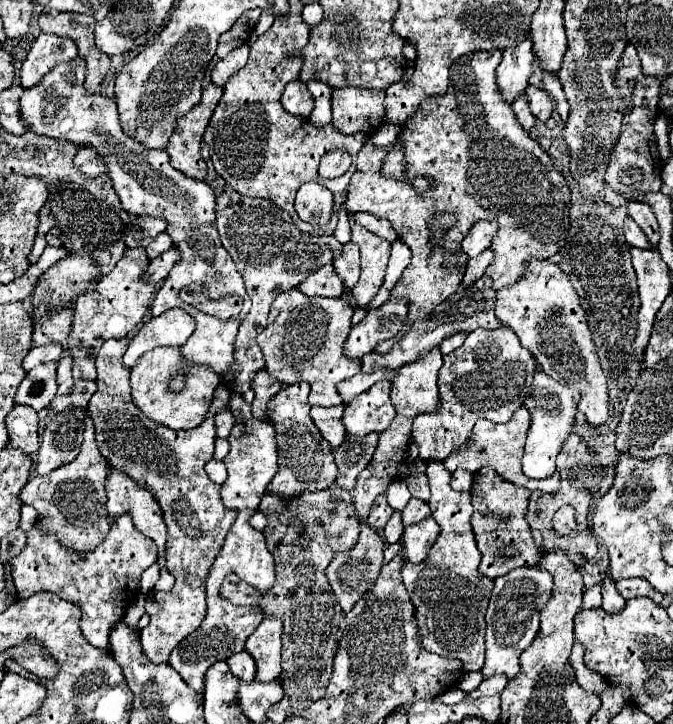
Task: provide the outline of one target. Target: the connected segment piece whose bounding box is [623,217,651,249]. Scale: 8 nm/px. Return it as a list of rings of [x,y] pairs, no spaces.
[[[631,217],[625,219],[623,231],[625,231],[625,239],[627,239],[629,245],[633,245],[633,247],[641,247],[641,249],[649,249],[649,247],[651,247],[651,243],[647,241],[647,235],[643,233],[643,229],[641,229]]]

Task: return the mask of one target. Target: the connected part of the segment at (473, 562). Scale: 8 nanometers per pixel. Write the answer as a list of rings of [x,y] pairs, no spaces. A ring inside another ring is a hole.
[[[429,461],[425,473],[431,489],[427,505],[431,507],[431,517],[439,523],[441,533],[431,547],[427,561],[417,565],[405,563],[403,583],[415,605],[423,647],[441,657],[461,659],[465,671],[479,671],[485,661],[485,611],[493,591],[493,579],[483,577],[477,569],[481,553],[469,523],[473,513],[471,495],[451,489],[451,473],[439,461]]]

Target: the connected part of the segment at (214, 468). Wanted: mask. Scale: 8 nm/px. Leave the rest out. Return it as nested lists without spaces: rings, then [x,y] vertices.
[[[209,461],[207,465],[205,465],[205,471],[207,471],[207,475],[211,477],[211,481],[215,481],[215,483],[223,483],[225,479],[227,479],[227,469],[225,469],[225,465],[221,463],[221,461]]]

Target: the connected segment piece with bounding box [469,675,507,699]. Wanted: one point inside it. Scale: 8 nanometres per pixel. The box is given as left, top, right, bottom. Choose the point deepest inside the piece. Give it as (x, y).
(494, 685)

